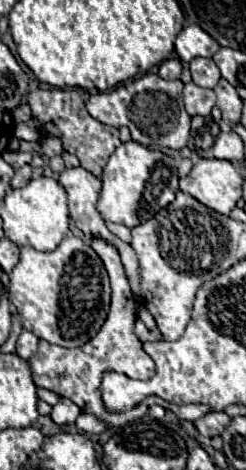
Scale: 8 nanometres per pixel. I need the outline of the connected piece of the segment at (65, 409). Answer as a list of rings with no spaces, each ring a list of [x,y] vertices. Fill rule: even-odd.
[[[61,397],[59,403],[53,405],[53,409],[51,409],[51,419],[57,425],[67,425],[67,423],[73,423],[79,413],[81,413],[81,409],[71,399],[63,399]]]

